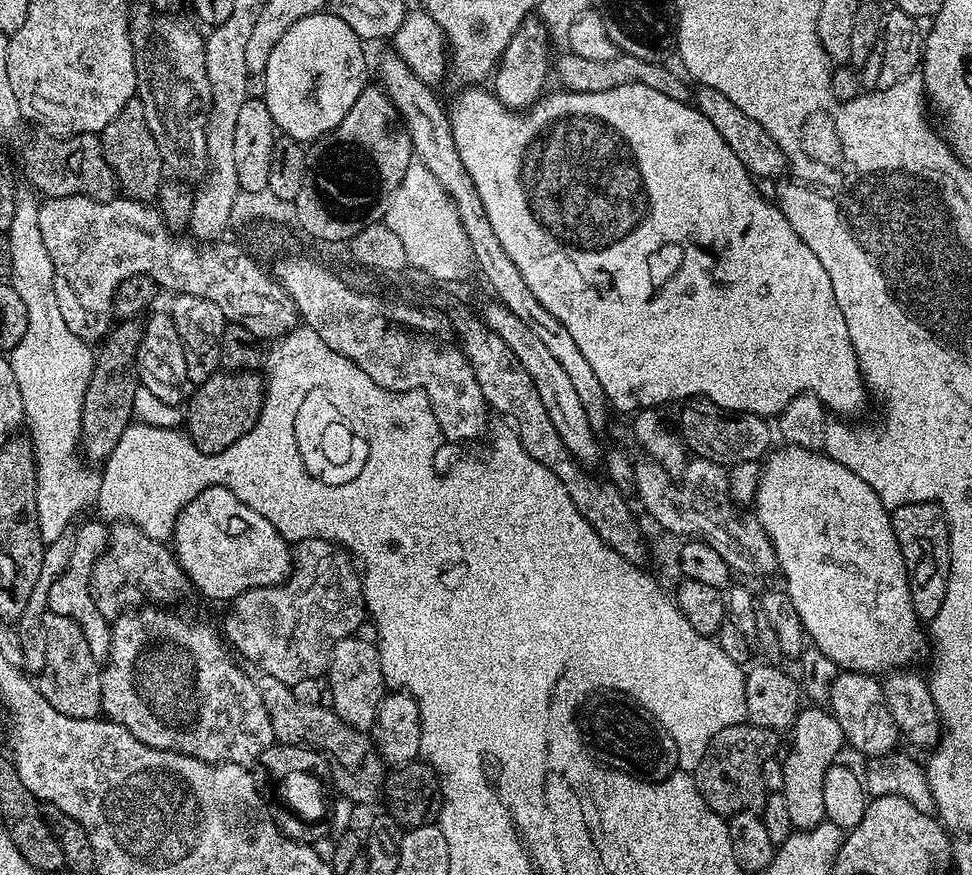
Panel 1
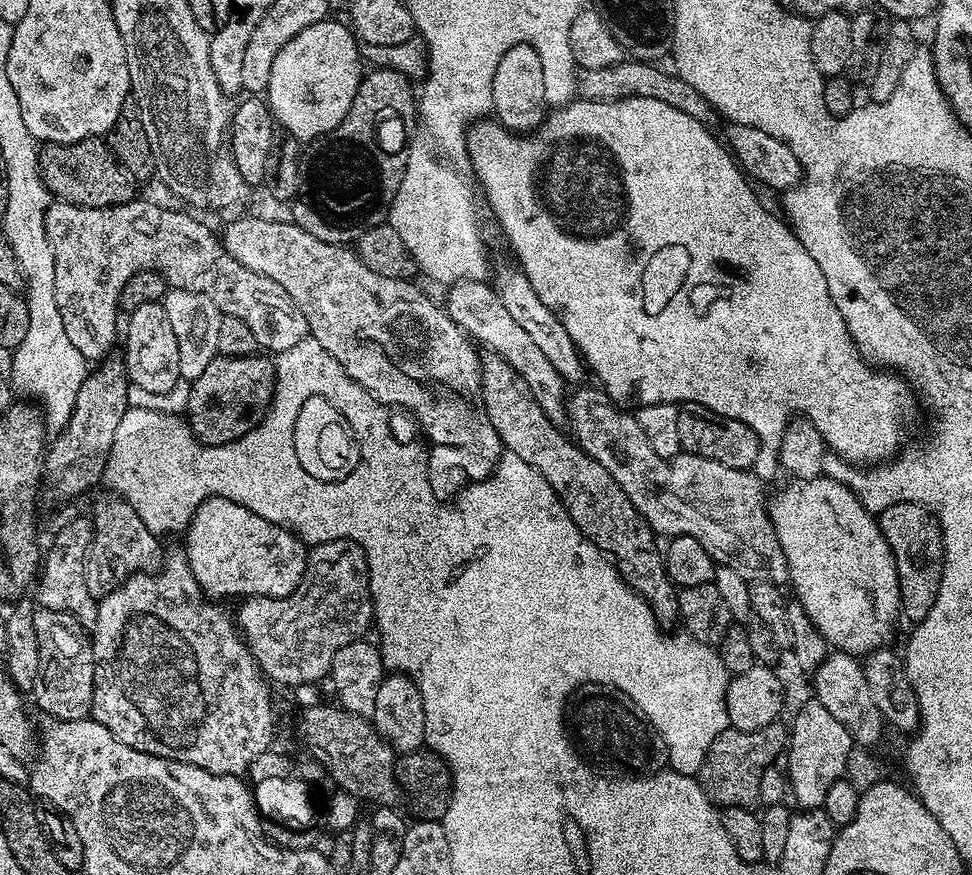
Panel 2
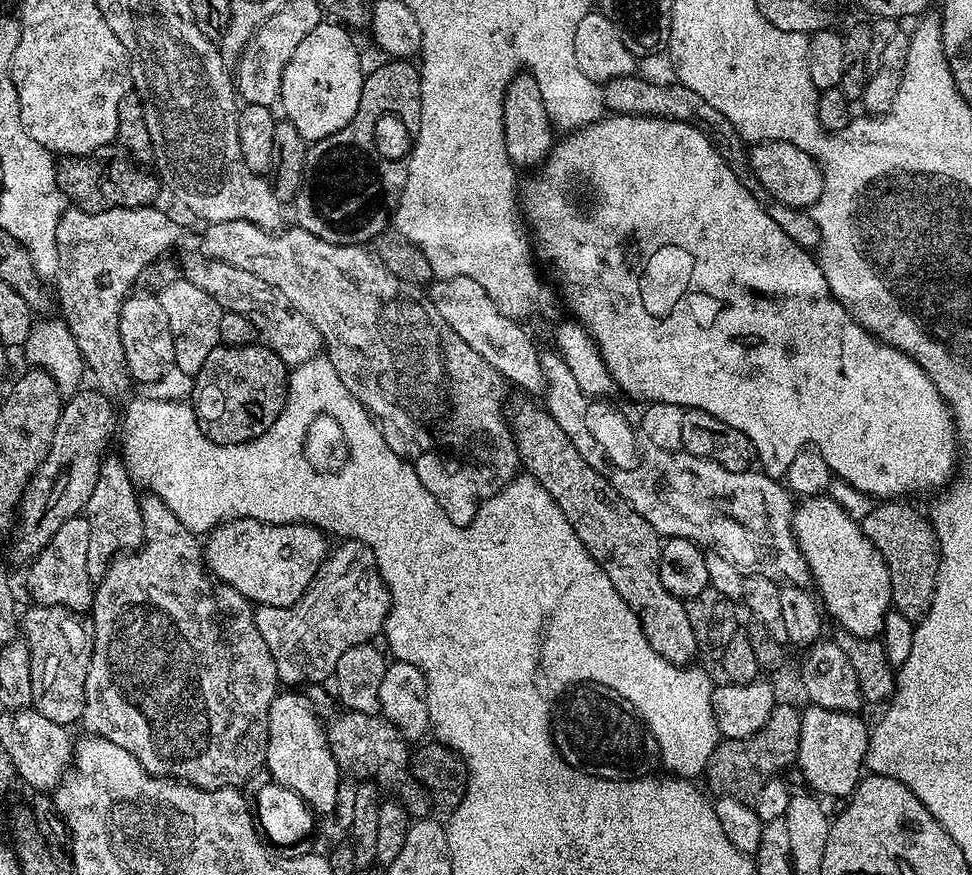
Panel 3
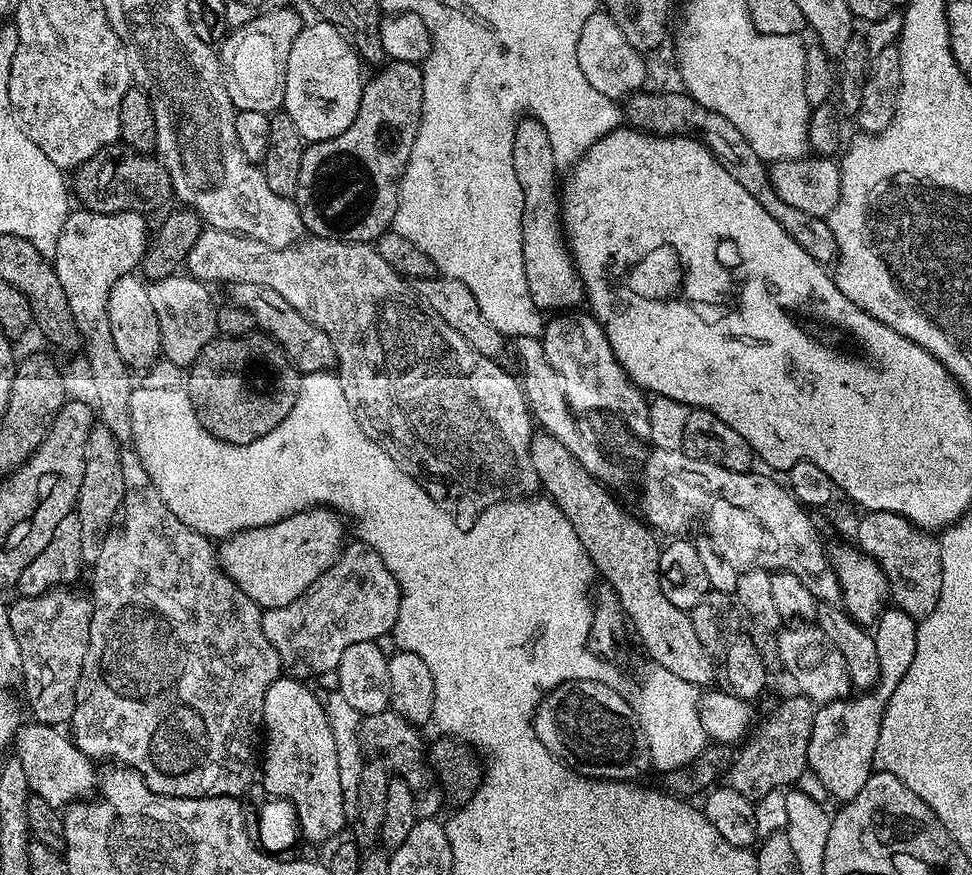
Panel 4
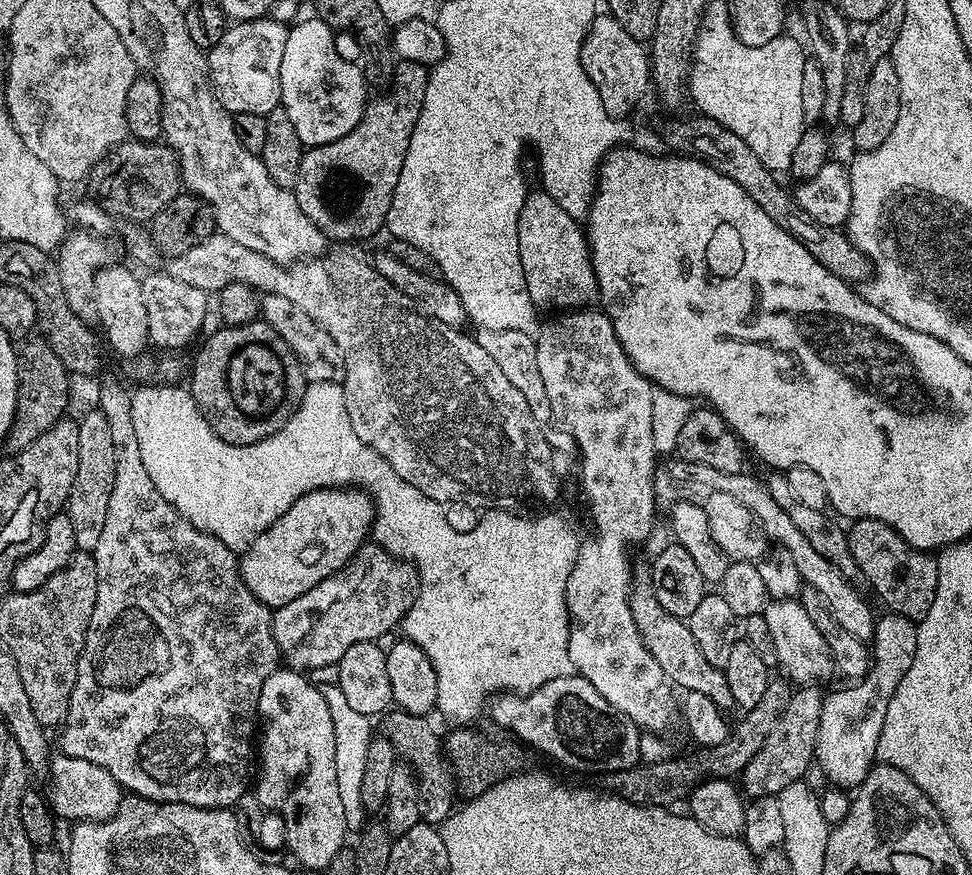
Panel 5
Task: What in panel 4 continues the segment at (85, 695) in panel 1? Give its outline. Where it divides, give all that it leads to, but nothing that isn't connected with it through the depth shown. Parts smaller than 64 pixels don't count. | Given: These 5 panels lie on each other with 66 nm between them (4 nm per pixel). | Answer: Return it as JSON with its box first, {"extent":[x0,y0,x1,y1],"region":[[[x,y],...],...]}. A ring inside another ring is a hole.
{"extent":[10,586,92,726],"region":[[[72,586],[51,588],[40,596],[20,596],[11,601],[10,630],[18,638],[18,650],[22,658],[20,675],[23,699],[31,719],[38,724],[64,726],[74,714],[74,702],[84,659],[90,638],[92,602]]]}

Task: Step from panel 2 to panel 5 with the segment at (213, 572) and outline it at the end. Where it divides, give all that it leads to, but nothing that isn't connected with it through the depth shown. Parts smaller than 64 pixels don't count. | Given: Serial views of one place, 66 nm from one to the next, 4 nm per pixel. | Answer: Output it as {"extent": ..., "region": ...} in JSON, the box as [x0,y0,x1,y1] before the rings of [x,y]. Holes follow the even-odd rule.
{"extent":[239,486,376,610],"region":[[[341,486],[339,488],[319,488],[313,492],[302,494],[278,522],[257,536],[253,544],[243,549],[239,557],[240,576],[246,586],[254,594],[254,598],[273,610],[294,602],[294,598],[302,598],[318,582],[330,578],[338,570],[342,570],[350,562],[352,555],[369,539],[372,531],[372,521],[376,519],[376,507],[372,504],[367,492],[356,486]]]}

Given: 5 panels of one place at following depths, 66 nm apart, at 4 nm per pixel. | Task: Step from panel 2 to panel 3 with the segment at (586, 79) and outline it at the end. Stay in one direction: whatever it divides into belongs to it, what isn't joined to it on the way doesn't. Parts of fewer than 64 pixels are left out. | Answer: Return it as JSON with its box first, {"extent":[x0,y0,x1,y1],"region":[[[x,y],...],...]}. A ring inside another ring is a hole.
{"extent":[602,74,761,193],"region":[[[640,74],[614,78],[607,81],[602,88],[605,109],[609,113],[621,116],[662,116],[665,120],[677,120],[696,125],[723,152],[725,162],[735,168],[736,175],[743,178],[744,185],[750,191],[759,193],[761,187],[758,178],[749,174],[750,169],[746,163],[745,153],[743,151],[740,153],[740,147],[742,147],[740,135],[736,133],[726,114],[718,114],[718,110],[714,110],[714,106],[710,106],[706,98],[694,94],[694,90],[690,90],[685,84],[671,83],[655,84],[652,80],[643,80]]]}

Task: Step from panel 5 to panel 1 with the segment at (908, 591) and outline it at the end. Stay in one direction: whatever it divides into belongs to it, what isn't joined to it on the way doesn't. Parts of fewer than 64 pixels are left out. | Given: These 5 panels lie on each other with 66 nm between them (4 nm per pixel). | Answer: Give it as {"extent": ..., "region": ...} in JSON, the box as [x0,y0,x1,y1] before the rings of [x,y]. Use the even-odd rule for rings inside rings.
{"extent":[890,503,952,622],"region":[[[934,503],[903,504],[891,509],[890,515],[894,538],[898,538],[898,546],[906,562],[912,605],[921,621],[930,622],[938,614],[938,610],[942,610],[952,565],[948,541],[948,519],[944,509]]]}

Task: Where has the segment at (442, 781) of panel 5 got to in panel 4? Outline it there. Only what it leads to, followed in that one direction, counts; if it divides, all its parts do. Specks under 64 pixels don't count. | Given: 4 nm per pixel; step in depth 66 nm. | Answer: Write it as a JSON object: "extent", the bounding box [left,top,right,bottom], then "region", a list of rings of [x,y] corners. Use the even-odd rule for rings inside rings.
{"extent":[360,710,446,820],"region":[[[389,710],[363,717],[360,725],[360,742],[367,751],[369,748],[372,754],[383,758],[389,769],[394,770],[395,775],[406,782],[406,786],[410,786],[416,799],[419,819],[430,820],[441,815],[440,807],[445,807],[446,801],[440,783],[436,781],[432,767],[428,765],[426,740],[420,737],[420,732],[421,729],[417,725]]]}

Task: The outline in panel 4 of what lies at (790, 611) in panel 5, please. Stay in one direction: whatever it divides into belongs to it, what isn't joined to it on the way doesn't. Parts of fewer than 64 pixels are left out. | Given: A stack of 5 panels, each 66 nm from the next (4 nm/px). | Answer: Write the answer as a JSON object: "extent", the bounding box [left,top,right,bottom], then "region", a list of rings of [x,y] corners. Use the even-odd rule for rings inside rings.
{"extent":[778,623,854,706],"region":[[[811,623],[789,624],[792,624],[789,628],[779,629],[778,654],[782,658],[783,671],[789,672],[796,683],[795,691],[817,706],[851,697],[854,689],[850,682],[850,670],[846,670],[846,661],[842,658],[838,646],[834,646],[834,642],[826,638],[822,629]]]}

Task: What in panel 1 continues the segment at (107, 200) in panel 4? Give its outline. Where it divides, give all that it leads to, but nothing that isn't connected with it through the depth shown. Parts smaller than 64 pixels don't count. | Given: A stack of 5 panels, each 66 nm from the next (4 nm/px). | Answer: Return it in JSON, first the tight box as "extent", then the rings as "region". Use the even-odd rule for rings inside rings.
{"extent":[20,132,118,200],"region":[[[77,132],[66,137],[44,134],[36,136],[24,148],[20,156],[20,168],[28,179],[27,187],[41,197],[85,196],[95,200],[115,200],[118,185],[114,170],[102,154],[99,135],[91,132]]]}

